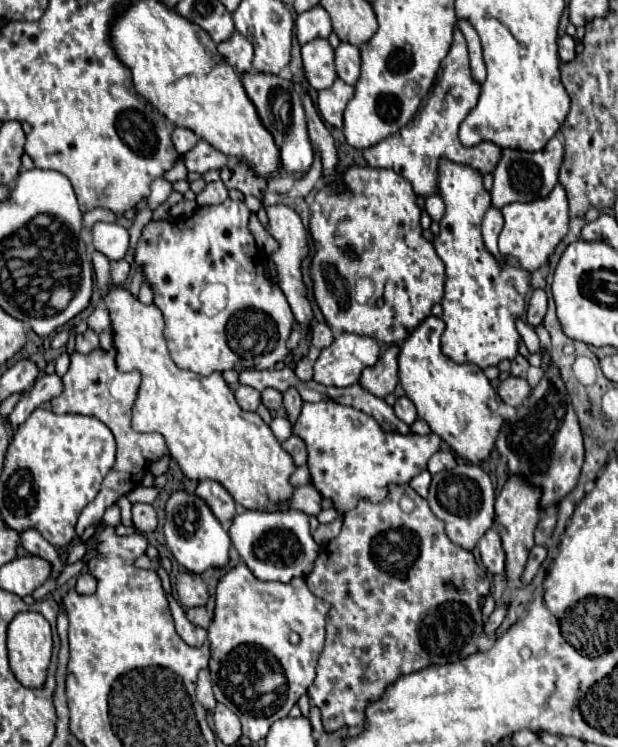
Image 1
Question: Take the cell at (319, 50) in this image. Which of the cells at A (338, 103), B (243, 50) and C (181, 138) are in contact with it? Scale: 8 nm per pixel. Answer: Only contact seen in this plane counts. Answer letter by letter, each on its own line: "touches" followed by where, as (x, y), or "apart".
A: touches (328, 87)
B: apart
C: apart

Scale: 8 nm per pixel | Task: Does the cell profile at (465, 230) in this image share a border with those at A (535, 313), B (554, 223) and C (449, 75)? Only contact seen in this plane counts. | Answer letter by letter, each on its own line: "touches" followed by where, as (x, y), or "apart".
A: touches (525, 303)
B: touches (517, 263)
C: touches (455, 163)

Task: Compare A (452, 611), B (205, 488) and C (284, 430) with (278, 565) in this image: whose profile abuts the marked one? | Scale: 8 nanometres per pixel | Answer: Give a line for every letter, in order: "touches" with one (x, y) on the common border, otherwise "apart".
A: touches (313, 564)
B: touches (231, 518)
C: apart

